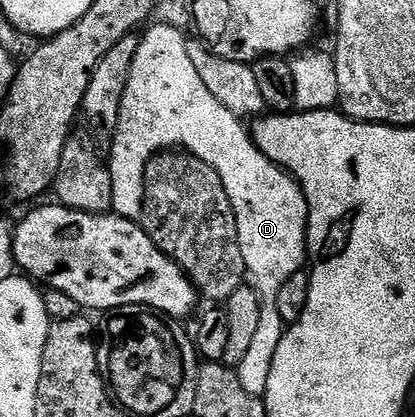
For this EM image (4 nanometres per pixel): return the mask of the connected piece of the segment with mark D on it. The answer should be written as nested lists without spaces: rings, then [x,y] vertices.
[[[157,24],[141,36],[123,94],[117,134],[111,140],[113,157],[107,160],[113,176],[113,212],[124,220],[136,221],[140,217],[145,197],[145,167],[159,152],[184,150],[219,174],[235,214],[245,280],[261,300],[259,330],[243,362],[235,365],[235,371],[243,390],[261,398],[267,390],[267,378],[271,378],[275,350],[279,350],[281,337],[287,331],[277,313],[275,298],[279,286],[291,274],[302,271],[307,260],[305,229],[309,205],[292,175],[268,160],[254,144],[250,129],[246,125],[244,128],[239,117],[203,86],[191,63],[191,54],[187,54],[189,43],[179,29],[169,24]]]

